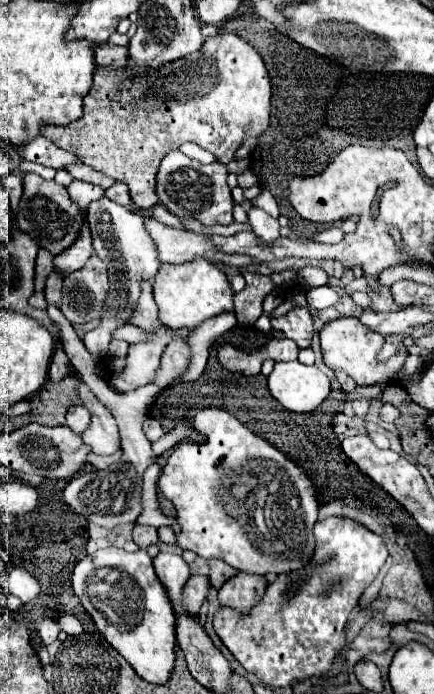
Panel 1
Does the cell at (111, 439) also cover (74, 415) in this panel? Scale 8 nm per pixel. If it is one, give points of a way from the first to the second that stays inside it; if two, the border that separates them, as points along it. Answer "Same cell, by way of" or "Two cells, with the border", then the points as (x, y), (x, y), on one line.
Two cells, with the border (81, 435), (83, 432), (85, 432), (85, 430), (87, 430), (87, 428), (89, 428), (92, 420), (91, 411), (86, 406), (82, 405)

